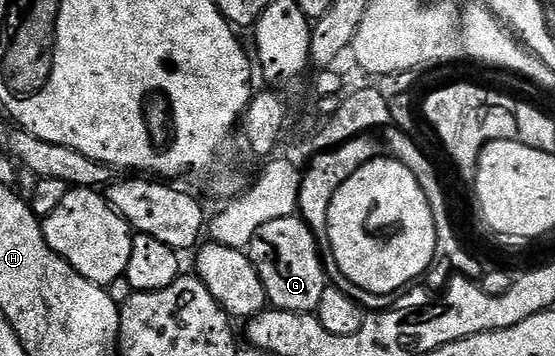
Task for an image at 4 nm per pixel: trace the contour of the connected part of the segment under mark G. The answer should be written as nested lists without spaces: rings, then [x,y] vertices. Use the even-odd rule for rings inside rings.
[[[293,214],[268,221],[268,225],[260,225],[260,229],[256,229],[256,237],[252,237],[248,254],[256,273],[260,273],[260,281],[264,281],[266,298],[271,308],[279,311],[317,312],[328,280],[326,268],[318,255],[314,232],[302,218]]]

